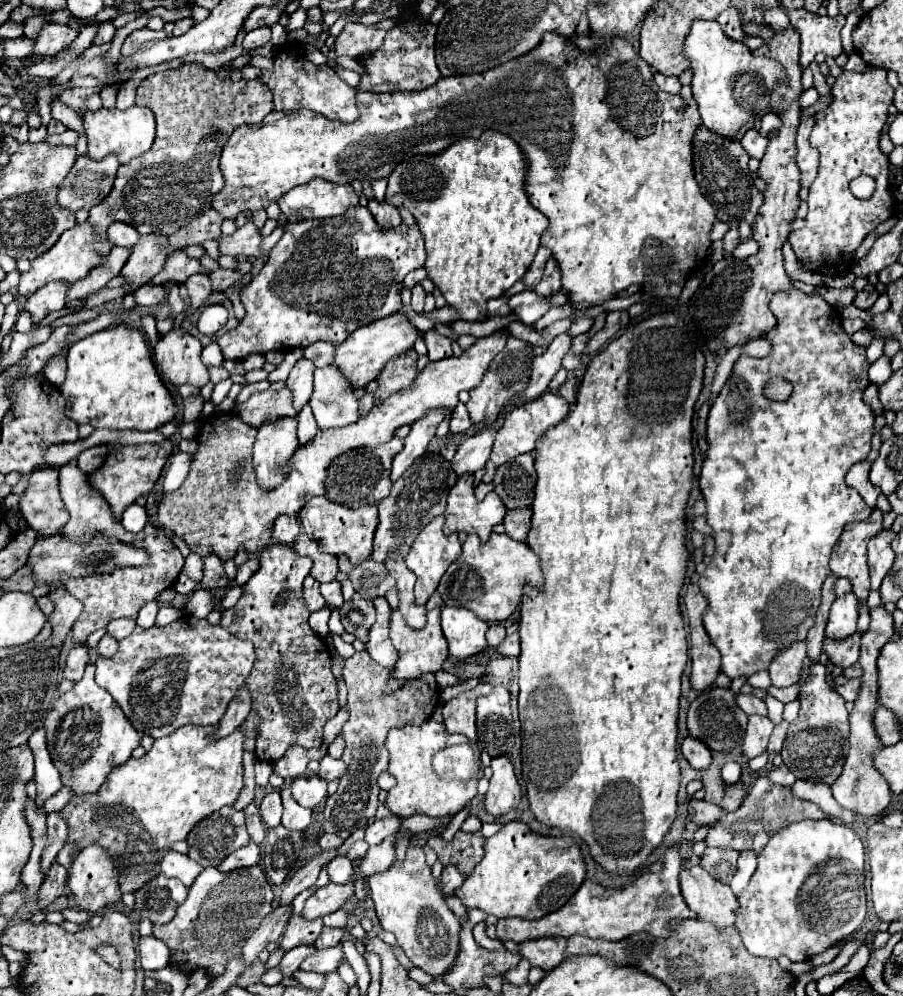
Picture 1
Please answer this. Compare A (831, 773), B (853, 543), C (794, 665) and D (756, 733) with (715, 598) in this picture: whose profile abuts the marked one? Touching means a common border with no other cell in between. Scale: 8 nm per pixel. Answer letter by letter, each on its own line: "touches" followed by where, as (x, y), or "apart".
A: touches (818, 605)
B: touches (840, 536)
C: touches (784, 649)
D: apart

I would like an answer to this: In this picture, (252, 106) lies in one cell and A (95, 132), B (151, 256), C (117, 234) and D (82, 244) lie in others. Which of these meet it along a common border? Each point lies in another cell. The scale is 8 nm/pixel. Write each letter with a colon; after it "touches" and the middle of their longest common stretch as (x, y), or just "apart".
A: touches (154, 136)
B: touches (155, 233)
C: touches (124, 223)
D: touches (95, 229)

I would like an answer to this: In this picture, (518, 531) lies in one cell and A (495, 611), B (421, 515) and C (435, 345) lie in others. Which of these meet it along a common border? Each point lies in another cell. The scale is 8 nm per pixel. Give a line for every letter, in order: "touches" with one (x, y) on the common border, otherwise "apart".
A: touches (512, 537)
B: apart
C: apart

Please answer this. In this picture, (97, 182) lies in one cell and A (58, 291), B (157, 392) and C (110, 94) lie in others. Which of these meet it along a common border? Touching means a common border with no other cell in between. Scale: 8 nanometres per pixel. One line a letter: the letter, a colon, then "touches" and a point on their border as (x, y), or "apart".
A: apart
B: apart
C: apart

